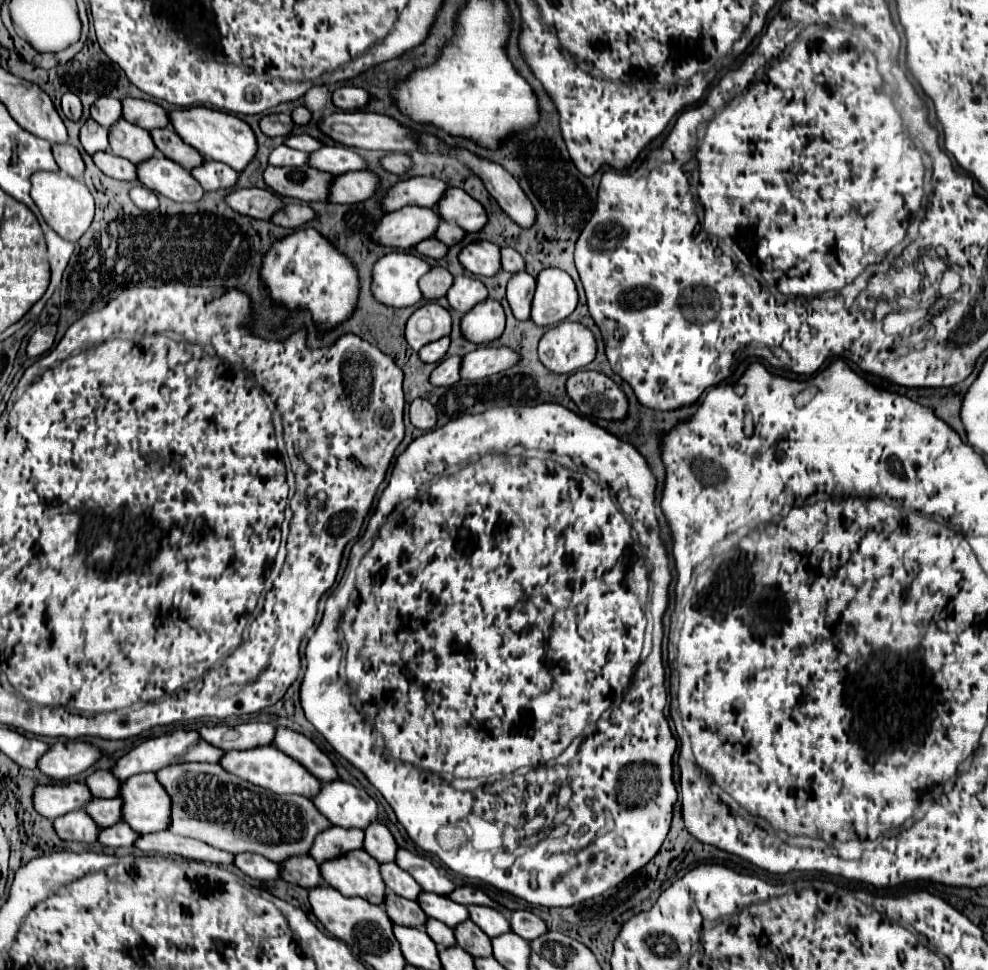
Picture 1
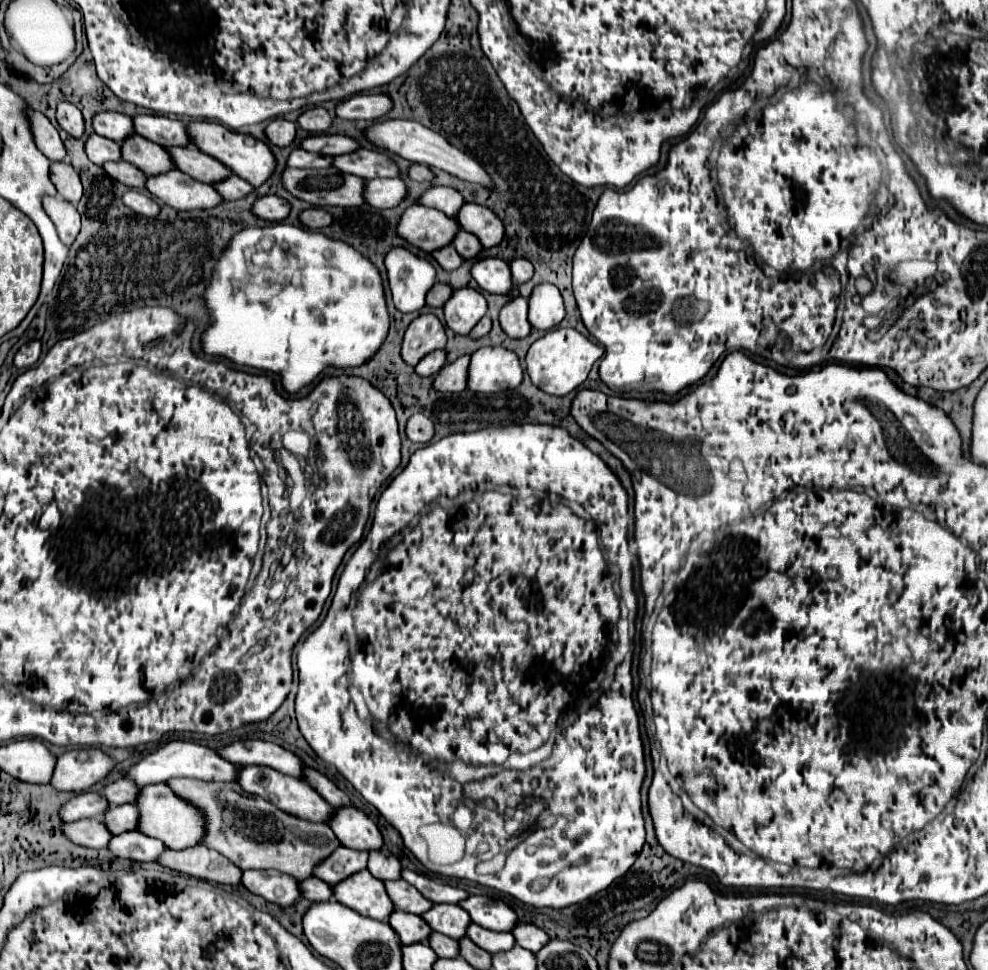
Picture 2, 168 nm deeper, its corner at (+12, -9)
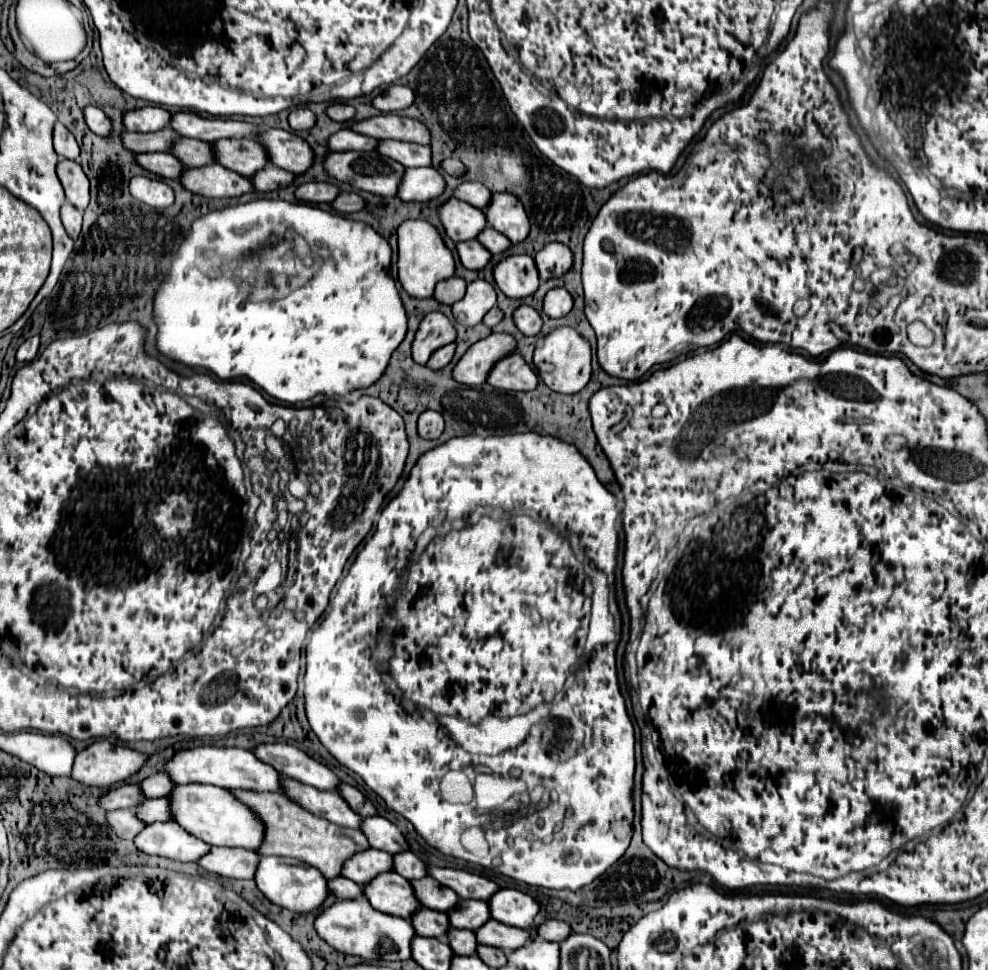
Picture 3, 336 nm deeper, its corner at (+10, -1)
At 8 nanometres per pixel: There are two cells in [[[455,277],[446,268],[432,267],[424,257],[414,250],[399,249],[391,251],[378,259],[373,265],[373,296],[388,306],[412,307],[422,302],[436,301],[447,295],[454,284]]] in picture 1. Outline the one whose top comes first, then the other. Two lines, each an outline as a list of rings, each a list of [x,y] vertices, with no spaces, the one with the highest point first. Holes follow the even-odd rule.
[[[399,249],[391,251],[378,259],[373,265],[373,281],[371,283],[373,296],[382,301],[383,304],[396,308],[422,304],[424,299],[419,287],[419,280],[431,268],[433,268],[432,265],[414,250]]]
[[[433,267],[419,280],[424,302],[436,301],[447,295],[454,284],[455,277],[446,268]]]

